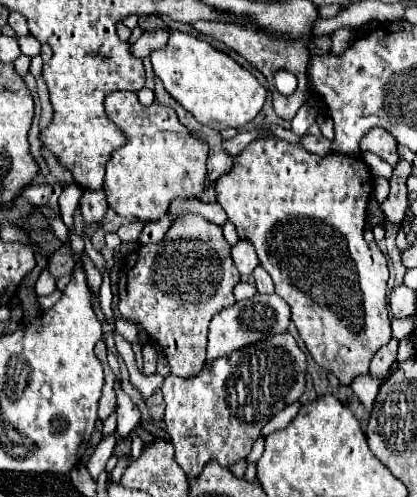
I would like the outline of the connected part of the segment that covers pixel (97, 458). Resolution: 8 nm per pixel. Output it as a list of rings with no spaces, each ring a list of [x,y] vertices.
[[[110,433],[110,435],[104,435],[102,437],[102,441],[98,443],[98,447],[94,449],[94,453],[92,453],[92,457],[90,457],[90,461],[88,461],[88,471],[90,471],[90,475],[96,479],[100,473],[102,473],[102,469],[106,467],[106,461],[110,459],[110,455],[114,453],[114,447],[116,447],[116,435],[114,433]]]

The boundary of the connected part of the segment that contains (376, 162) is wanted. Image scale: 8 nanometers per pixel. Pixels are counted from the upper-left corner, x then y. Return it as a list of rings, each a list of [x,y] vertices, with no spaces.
[[[362,153],[362,159],[368,163],[370,171],[376,175],[376,177],[390,177],[392,175],[392,165],[388,165],[386,161],[382,161],[380,157],[376,157],[374,153]]]

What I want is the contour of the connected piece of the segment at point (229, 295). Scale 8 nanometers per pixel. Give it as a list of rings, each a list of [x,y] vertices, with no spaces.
[[[184,215],[184,219],[176,221],[168,229],[160,243],[142,245],[126,257],[118,283],[118,309],[126,321],[142,327],[142,331],[146,331],[148,337],[160,345],[172,375],[190,377],[198,373],[206,361],[210,319],[236,301],[232,289],[238,281],[240,273],[230,259],[230,245],[222,235],[222,227],[206,221],[200,215]]]

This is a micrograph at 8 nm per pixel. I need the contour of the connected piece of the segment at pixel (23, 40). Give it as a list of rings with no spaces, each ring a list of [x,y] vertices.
[[[24,35],[24,37],[18,37],[18,45],[22,49],[24,55],[28,57],[34,57],[40,53],[40,41],[34,37],[34,35]]]

